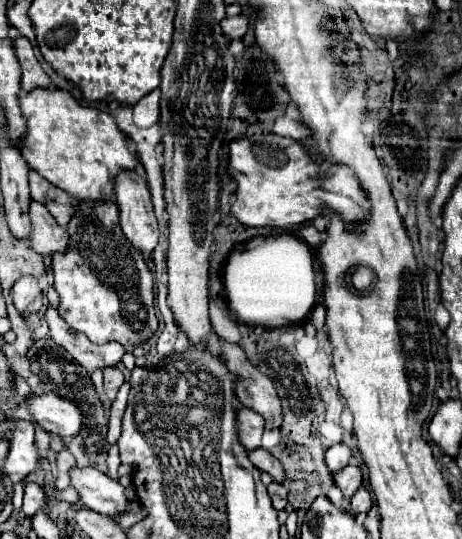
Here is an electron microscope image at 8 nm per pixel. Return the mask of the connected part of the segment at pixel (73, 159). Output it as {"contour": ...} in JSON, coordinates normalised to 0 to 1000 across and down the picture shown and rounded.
{"contour":[[[78,161],[61,176],[43,180],[39,191],[43,191],[48,213],[56,221],[56,247],[39,258],[39,269],[43,269],[43,284],[48,284],[52,299],[61,302],[61,310],[74,314],[78,321],[87,321],[108,340],[139,351],[160,369],[199,369],[199,373],[247,369],[247,328],[251,328],[255,314],[294,310],[294,295],[281,288],[268,250],[255,239],[251,224],[225,206],[212,206],[199,199],[177,199],[152,169],[139,169],[126,161],[108,161],[108,165]]]}

